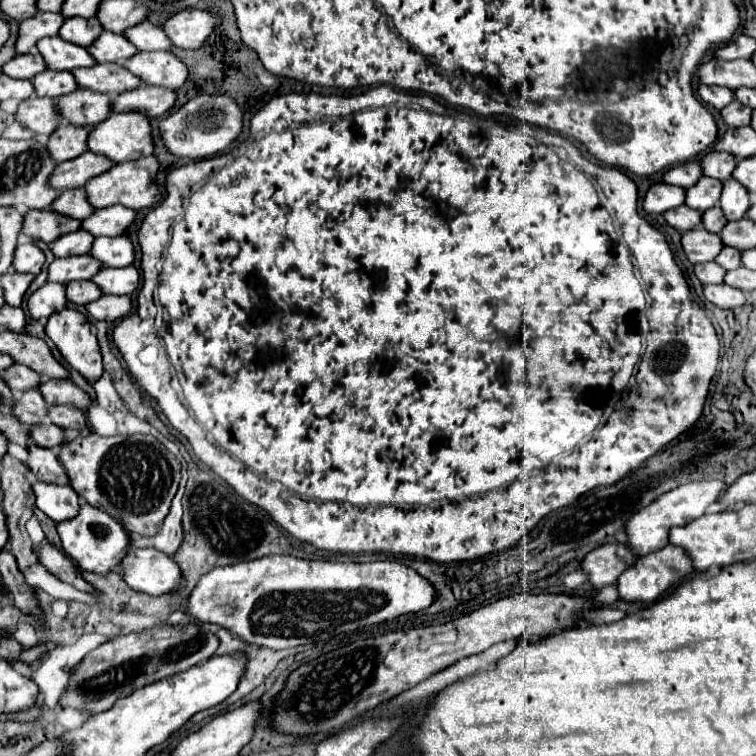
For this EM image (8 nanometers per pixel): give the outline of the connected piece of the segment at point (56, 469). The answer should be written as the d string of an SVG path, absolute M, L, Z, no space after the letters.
M29 444L29 458L27 468L35 474L37 480L51 482L51 484L69 484L67 474L63 474L63 466L59 466L59 458L55 450L41 448L37 444Z

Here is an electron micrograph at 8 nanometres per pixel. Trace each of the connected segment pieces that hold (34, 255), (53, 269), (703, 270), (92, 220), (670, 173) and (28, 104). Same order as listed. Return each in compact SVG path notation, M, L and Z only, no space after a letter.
M25 242L15 248L15 256L13 256L11 266L15 272L29 272L29 274L37 276L43 262L45 262L43 252L33 242Z
M89 254L79 258L57 258L49 264L47 282L69 284L73 280L91 280L99 272L99 262L89 258Z
M715 262L697 264L693 270L695 270L695 276L699 278L701 284L721 284L723 276L725 276L725 270Z
M107 206L95 210L91 216L81 220L81 230L93 234L95 238L99 236L121 236L127 226L133 222L135 212L127 210L125 206Z
M687 162L687 164L675 166L675 168L671 168L671 170L667 170L663 174L663 182L665 184L683 186L683 188L691 188L699 178L701 178L699 162Z
M31 96L19 104L15 120L31 130L35 136L49 136L59 126L59 114L55 114L55 100Z

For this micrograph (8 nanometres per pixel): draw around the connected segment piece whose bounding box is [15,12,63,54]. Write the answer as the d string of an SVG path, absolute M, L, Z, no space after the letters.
M35 14L33 18L19 22L19 38L15 42L17 54L27 54L35 48L35 42L45 36L57 36L63 24L61 14Z

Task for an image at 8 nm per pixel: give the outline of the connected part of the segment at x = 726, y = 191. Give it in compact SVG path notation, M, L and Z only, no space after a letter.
M733 178L723 180L723 192L719 198L719 206L725 212L727 220L741 220L751 206L747 190Z

